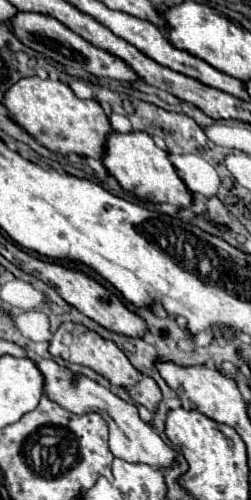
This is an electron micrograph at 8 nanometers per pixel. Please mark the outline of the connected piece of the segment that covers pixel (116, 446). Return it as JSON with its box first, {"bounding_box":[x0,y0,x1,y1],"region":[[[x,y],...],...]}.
{"bounding_box":[35,357,175,467],"region":[[[35,357],[35,365],[41,371],[43,379],[45,379],[45,387],[43,393],[59,403],[63,409],[77,413],[77,415],[85,415],[85,413],[99,413],[107,425],[109,425],[109,447],[111,453],[119,459],[125,461],[133,461],[133,463],[145,463],[151,467],[169,467],[175,461],[175,451],[153,431],[153,427],[145,421],[141,421],[137,407],[119,399],[117,395],[113,395],[109,389],[101,387],[99,383],[95,383],[93,379],[81,375],[81,373],[73,373],[67,367],[55,363],[53,359],[37,359]]]}

